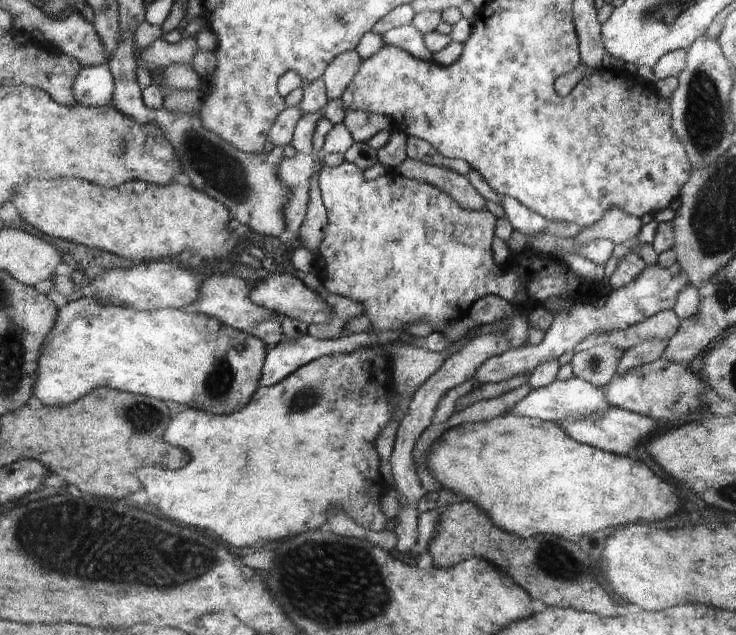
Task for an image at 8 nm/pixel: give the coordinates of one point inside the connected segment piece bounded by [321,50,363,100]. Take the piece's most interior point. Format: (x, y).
(339, 73)

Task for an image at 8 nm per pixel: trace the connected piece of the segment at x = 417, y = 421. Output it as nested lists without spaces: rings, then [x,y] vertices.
[[[501,332],[478,335],[477,337],[467,340],[465,345],[458,352],[450,355],[444,361],[444,364],[442,364],[428,380],[424,380],[421,384],[417,384],[405,417],[397,428],[398,432],[390,459],[394,477],[394,488],[399,492],[399,501],[401,503],[401,511],[394,521],[394,530],[397,534],[397,545],[395,548],[402,552],[402,554],[408,554],[408,552],[416,550],[416,544],[419,537],[417,527],[417,516],[419,512],[417,511],[417,504],[420,498],[429,492],[422,487],[420,478],[414,467],[413,450],[415,449],[417,440],[431,423],[434,422],[435,412],[443,394],[452,390],[455,386],[462,384],[464,381],[472,379],[475,376],[476,369],[482,365],[485,360],[502,354],[510,347],[509,342],[504,338]]]

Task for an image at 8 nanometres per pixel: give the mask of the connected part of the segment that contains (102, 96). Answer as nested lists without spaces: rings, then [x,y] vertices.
[[[108,66],[85,67],[76,79],[75,95],[79,105],[101,107],[113,102],[115,82]]]

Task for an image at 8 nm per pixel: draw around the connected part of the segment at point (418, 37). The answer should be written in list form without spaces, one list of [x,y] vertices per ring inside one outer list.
[[[412,23],[391,28],[383,34],[383,42],[400,47],[420,60],[432,60],[432,53],[426,48],[423,35]]]

